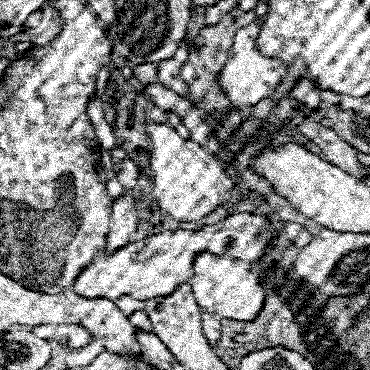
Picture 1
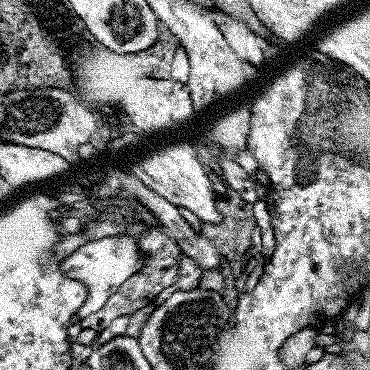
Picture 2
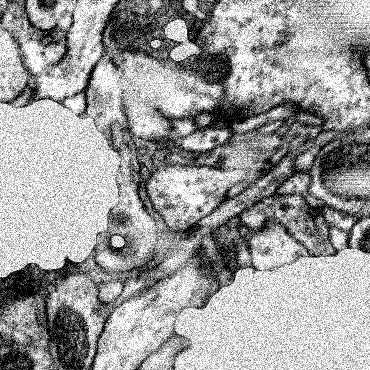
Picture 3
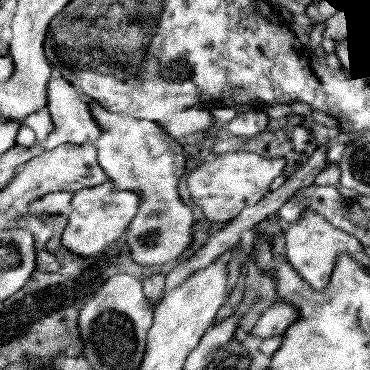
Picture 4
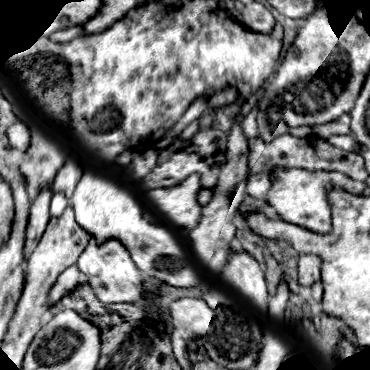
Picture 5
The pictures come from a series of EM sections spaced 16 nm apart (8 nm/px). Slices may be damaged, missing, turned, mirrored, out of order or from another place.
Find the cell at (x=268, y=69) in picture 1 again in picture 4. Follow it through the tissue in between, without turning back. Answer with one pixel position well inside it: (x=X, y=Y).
(x=314, y=245)

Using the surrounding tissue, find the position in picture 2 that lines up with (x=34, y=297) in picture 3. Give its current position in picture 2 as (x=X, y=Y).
(x=66, y=77)

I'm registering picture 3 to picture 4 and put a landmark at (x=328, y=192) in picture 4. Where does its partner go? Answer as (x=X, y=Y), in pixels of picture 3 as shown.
(x=294, y=200)

